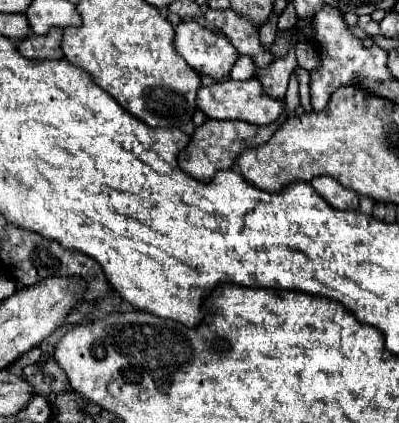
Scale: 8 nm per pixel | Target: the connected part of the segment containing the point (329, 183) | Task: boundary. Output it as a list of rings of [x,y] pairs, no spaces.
[[[318,176],[310,184],[332,208],[358,210],[358,194],[350,188],[344,188],[338,180],[334,180],[330,176]]]

